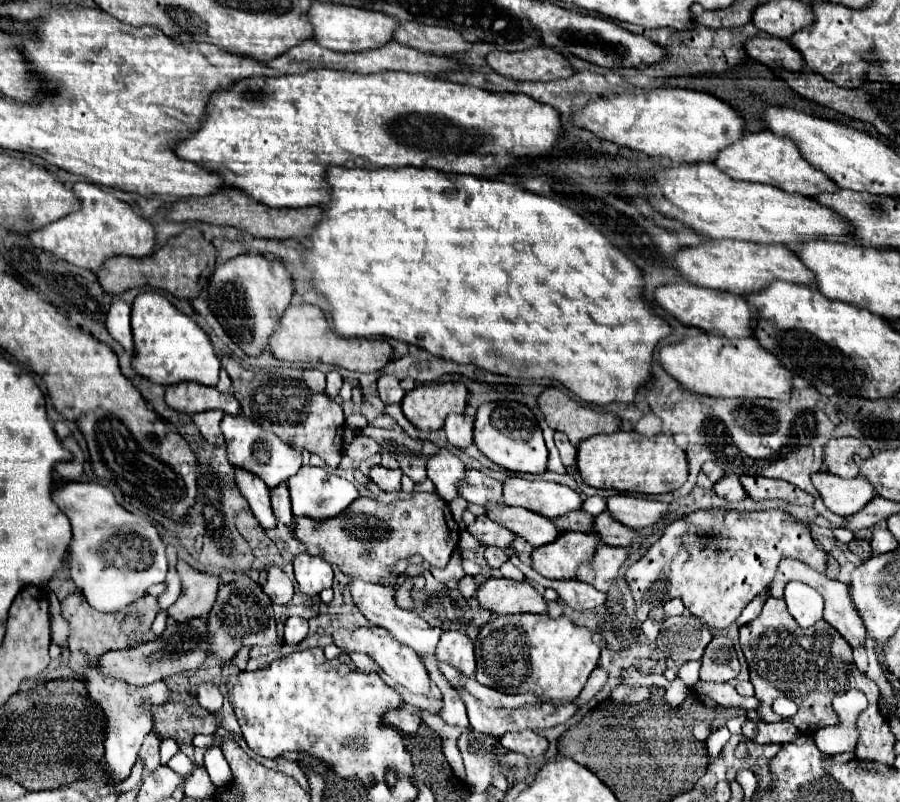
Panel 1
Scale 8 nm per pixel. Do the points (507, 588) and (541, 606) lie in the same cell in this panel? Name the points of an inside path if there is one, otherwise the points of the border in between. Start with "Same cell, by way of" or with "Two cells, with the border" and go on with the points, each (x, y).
Same cell, by way of (523, 601)

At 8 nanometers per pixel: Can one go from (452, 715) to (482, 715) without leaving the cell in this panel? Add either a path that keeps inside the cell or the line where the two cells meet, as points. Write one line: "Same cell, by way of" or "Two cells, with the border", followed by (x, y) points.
Two cells, with the border (436, 661), (438, 670), (441, 671), (444, 678), (450, 683), (450, 686), (457, 691), (460, 700), (465, 704), (470, 727)

